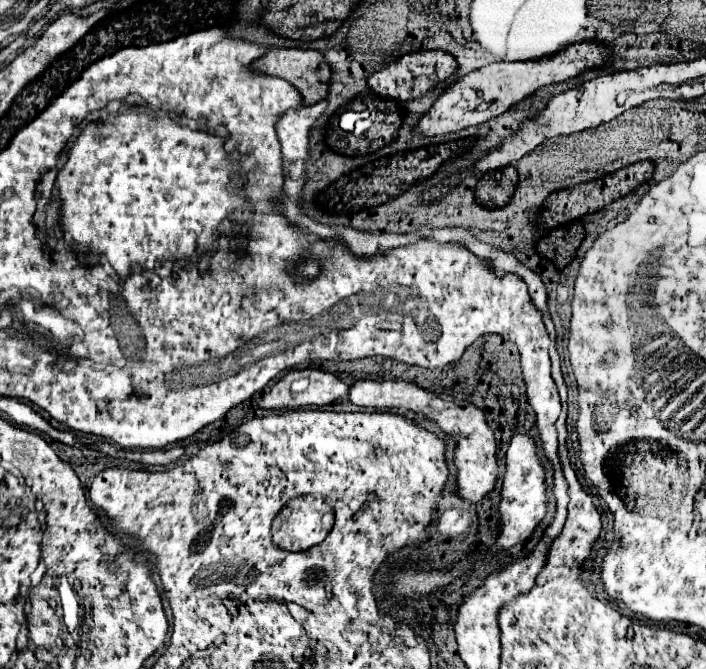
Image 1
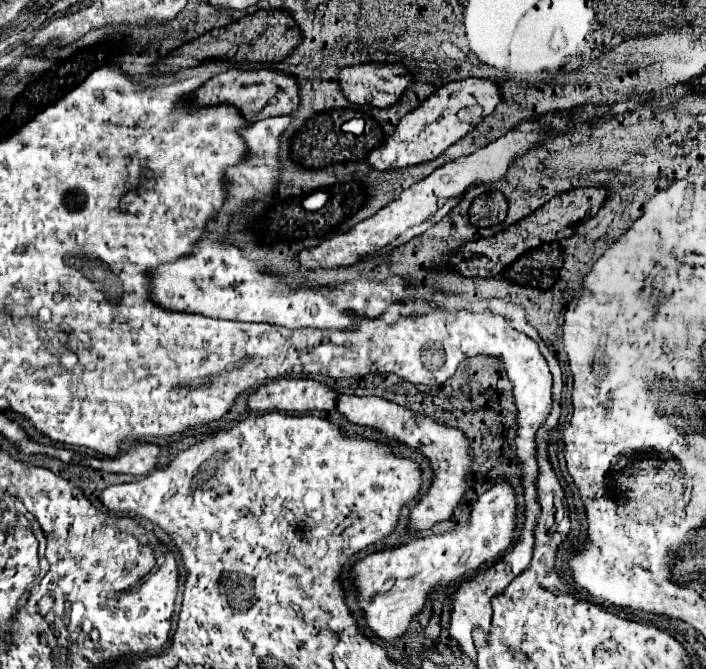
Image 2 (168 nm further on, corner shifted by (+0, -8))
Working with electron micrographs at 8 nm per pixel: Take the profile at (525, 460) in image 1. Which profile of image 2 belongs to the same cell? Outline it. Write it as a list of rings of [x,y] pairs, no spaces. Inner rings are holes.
[[[500,480],[472,504],[472,508],[468,512],[468,522],[464,526],[456,526],[450,532],[432,534],[426,538],[416,538],[400,548],[374,552],[374,554],[368,554],[366,558],[354,562],[350,568],[350,580],[352,580],[352,586],[356,588],[358,606],[364,612],[366,626],[374,632],[374,636],[378,636],[384,642],[392,642],[394,638],[398,638],[402,632],[406,632],[412,618],[424,608],[428,594],[436,586],[454,584],[458,578],[478,572],[484,564],[494,562],[508,548],[512,548],[516,542],[514,522],[516,522],[516,496],[514,496],[512,486],[504,480]]]

